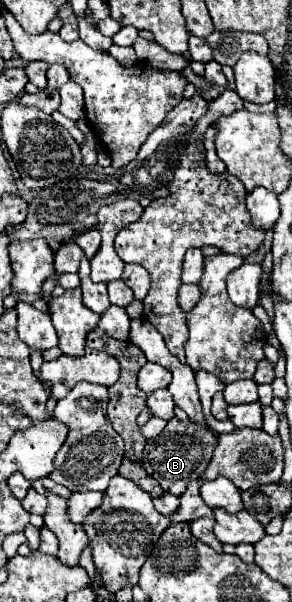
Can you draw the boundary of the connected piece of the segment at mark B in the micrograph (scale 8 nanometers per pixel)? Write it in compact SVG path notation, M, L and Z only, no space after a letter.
M172 417L158 437L146 441L142 465L146 473L154 477L164 491L180 497L190 481L202 477L216 445L218 445L218 435L214 435L206 425L194 425L194 421L180 421Z

